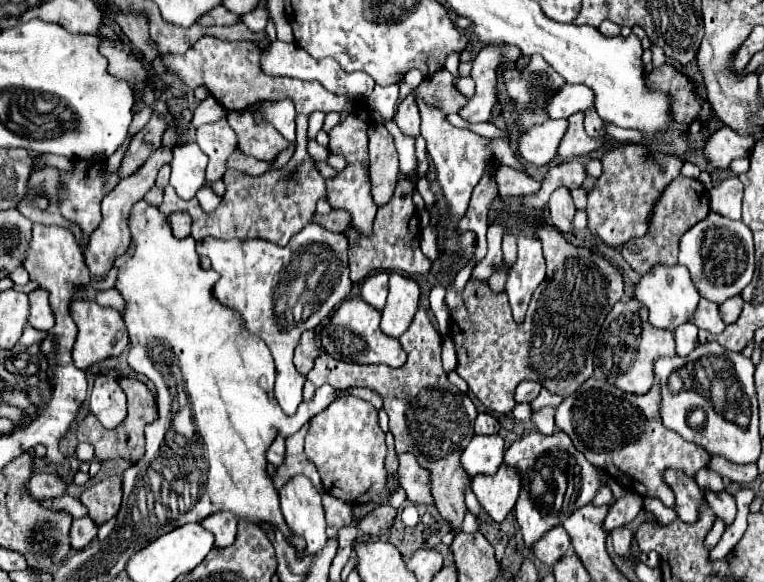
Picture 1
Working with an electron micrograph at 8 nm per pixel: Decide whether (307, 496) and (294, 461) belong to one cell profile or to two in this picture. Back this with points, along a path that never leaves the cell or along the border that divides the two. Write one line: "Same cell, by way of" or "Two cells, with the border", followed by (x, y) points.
Two cells, with the border (277, 491), (282, 487), (282, 484), (285, 484), (295, 475), (303, 474), (314, 483), (314, 486), (322, 494)

